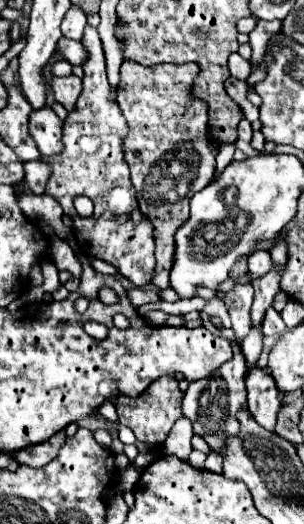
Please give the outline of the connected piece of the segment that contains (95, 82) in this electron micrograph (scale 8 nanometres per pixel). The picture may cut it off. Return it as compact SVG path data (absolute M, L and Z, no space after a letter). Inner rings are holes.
M86 26L82 44L86 46L90 58L84 64L82 94L78 96L76 108L64 120L64 150L54 158L42 158L52 168L46 194L58 200L64 212L74 218L72 230L82 254L112 264L120 276L128 278L136 286L144 286L152 278L156 260L152 224L140 214L136 190L130 182L130 170L122 156L122 142L128 134L128 126L122 118L122 110L118 110L114 90L106 78L104 52L96 28ZM78 194L92 198L94 214L90 218L82 218L74 214L72 206L66 206L72 204Z

